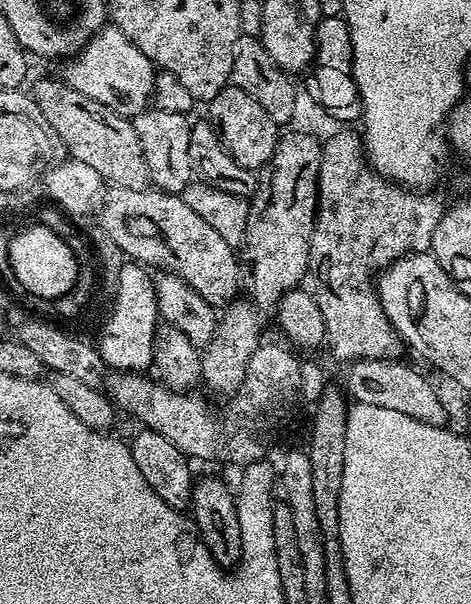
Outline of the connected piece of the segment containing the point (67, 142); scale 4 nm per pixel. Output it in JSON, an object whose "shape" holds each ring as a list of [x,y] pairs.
{"shape":[[[44,77],[30,88],[32,102],[46,115],[46,123],[60,136],[60,144],[67,156],[73,161],[86,163],[94,167],[98,175],[109,186],[130,191],[142,191],[149,188],[146,155],[142,155],[142,143],[138,143],[138,131],[135,124],[121,113],[115,113],[110,107],[74,91],[63,80]]]}

